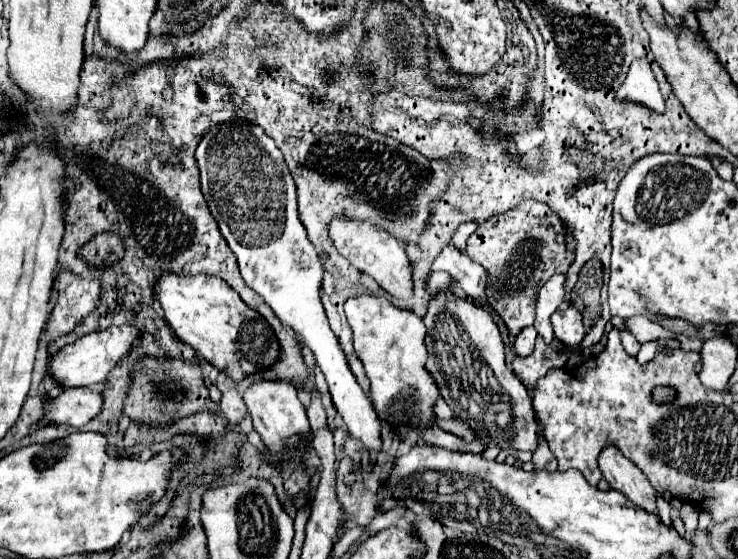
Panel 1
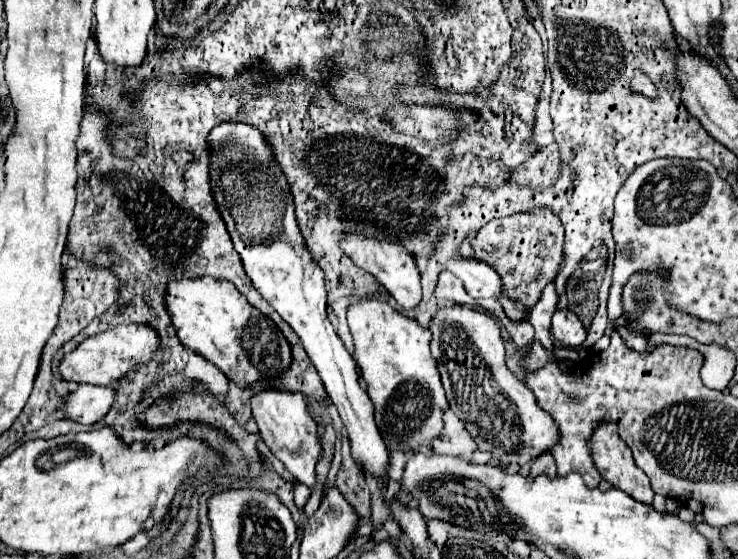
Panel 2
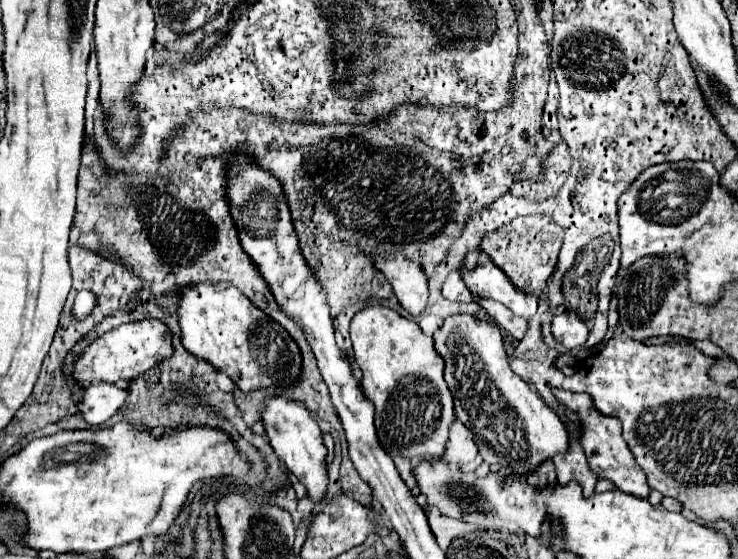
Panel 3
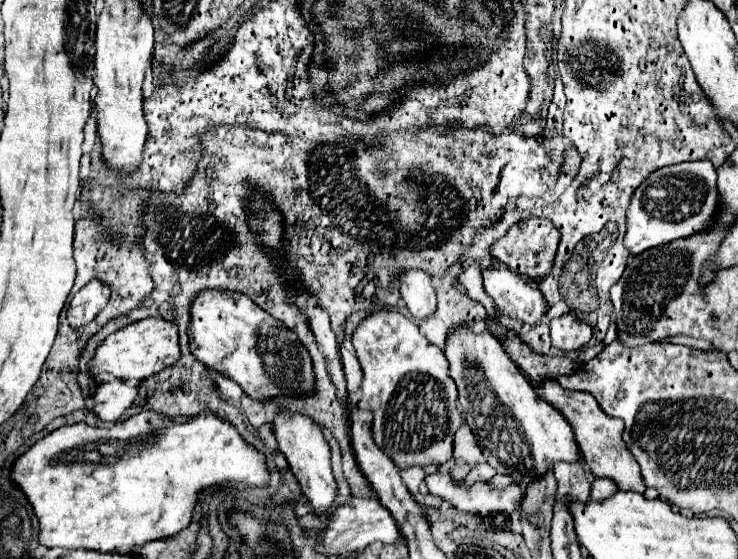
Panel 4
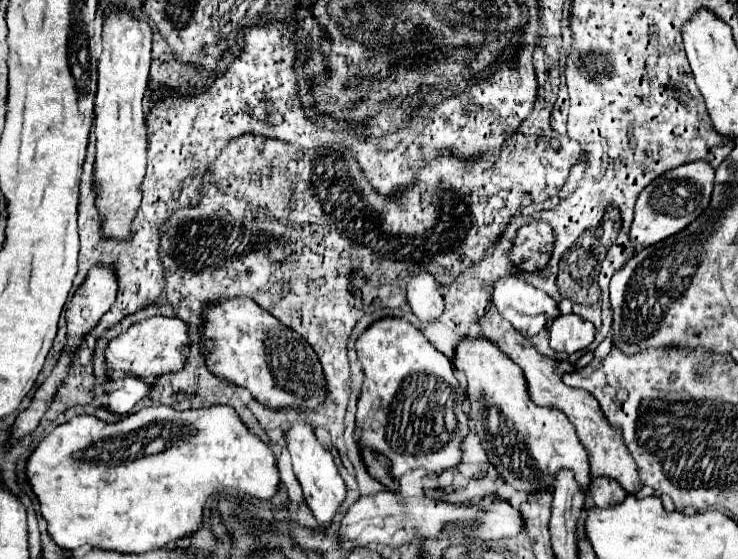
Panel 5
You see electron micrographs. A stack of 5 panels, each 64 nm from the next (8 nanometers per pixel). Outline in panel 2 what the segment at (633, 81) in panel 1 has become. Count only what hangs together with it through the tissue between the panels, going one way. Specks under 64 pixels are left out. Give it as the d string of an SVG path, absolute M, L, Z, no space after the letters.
M636 72L634 80L632 80L632 90L634 92L640 92L644 96L656 96L654 84L650 84L650 80L646 76L640 76L640 72Z

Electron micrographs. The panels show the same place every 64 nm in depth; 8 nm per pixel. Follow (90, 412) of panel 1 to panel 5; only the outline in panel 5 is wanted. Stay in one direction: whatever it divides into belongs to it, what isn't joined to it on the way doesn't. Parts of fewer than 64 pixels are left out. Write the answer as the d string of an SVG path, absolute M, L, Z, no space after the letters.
M116 372L116 374L112 374L112 384L106 390L108 402L104 406L116 414L126 414L138 402L148 398L152 388L154 386L150 382L144 382L138 376L132 376L126 372Z

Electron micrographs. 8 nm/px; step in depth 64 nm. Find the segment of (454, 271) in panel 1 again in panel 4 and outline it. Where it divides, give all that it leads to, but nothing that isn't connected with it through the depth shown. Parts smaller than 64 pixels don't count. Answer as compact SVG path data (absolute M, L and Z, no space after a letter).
M498 262L492 270L484 270L482 276L484 290L504 316L520 320L526 328L534 328L542 322L542 316L548 310L546 296L536 286L528 284L518 272Z

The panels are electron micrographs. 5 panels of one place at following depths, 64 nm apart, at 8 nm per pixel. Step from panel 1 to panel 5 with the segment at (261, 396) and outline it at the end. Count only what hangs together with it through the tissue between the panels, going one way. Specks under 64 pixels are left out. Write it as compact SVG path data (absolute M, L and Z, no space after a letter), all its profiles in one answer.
M308 424L290 426L286 430L286 440L288 440L292 464L294 464L294 474L304 490L304 500L306 500L308 508L312 510L318 526L328 528L346 498L346 484L334 464L334 458L320 446L320 442L316 440L316 436Z

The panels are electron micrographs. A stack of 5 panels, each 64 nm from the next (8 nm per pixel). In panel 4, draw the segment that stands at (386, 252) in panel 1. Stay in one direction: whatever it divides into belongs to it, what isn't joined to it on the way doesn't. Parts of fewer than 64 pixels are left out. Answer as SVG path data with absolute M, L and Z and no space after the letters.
M402 272L400 294L410 314L416 320L424 320L436 312L436 290L432 276L426 272Z

